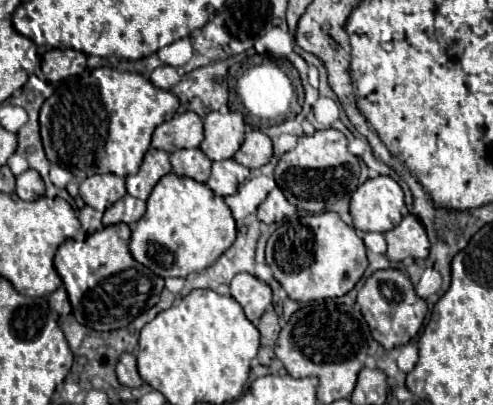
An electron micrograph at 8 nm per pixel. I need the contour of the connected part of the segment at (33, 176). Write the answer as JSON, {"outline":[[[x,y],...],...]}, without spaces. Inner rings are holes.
{"outline":[[[28,169],[16,177],[16,195],[24,201],[36,201],[44,195],[44,181],[38,171]]]}

